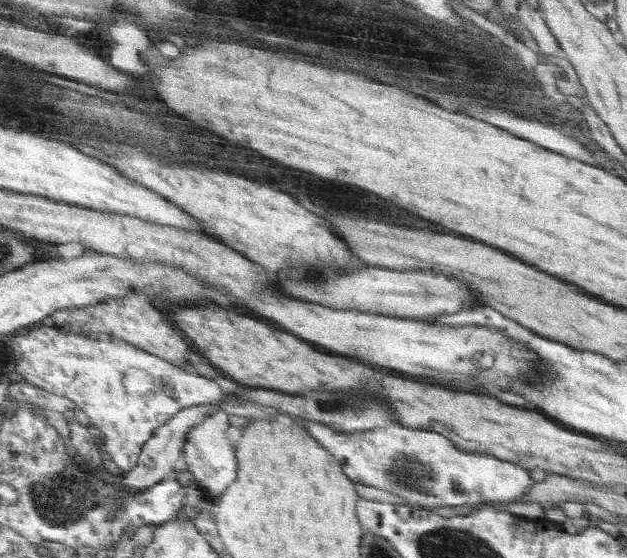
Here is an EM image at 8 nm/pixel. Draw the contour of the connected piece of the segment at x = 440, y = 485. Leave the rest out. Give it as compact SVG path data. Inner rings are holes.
M304 421L303 424L310 433L328 452L331 452L343 464L344 472L352 480L374 486L382 490L388 490L403 498L404 504L426 507L435 511L445 506L462 506L462 504L478 504L490 502L512 502L523 498L531 486L536 483L530 477L527 468L511 462L502 462L494 456L486 454L472 454L462 452L452 446L452 442L436 432L424 432L415 428L406 428L399 423L390 427L376 427L370 430L347 433L334 430L331 426L312 421Z

